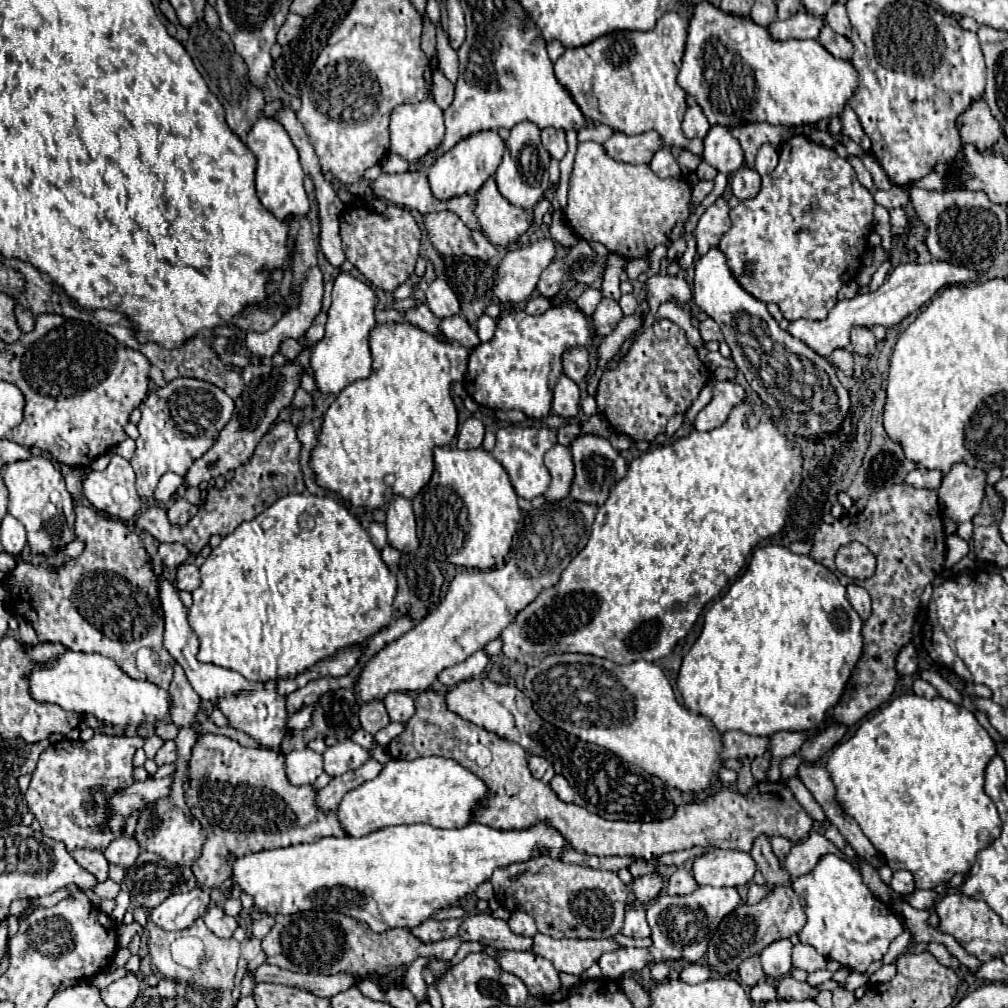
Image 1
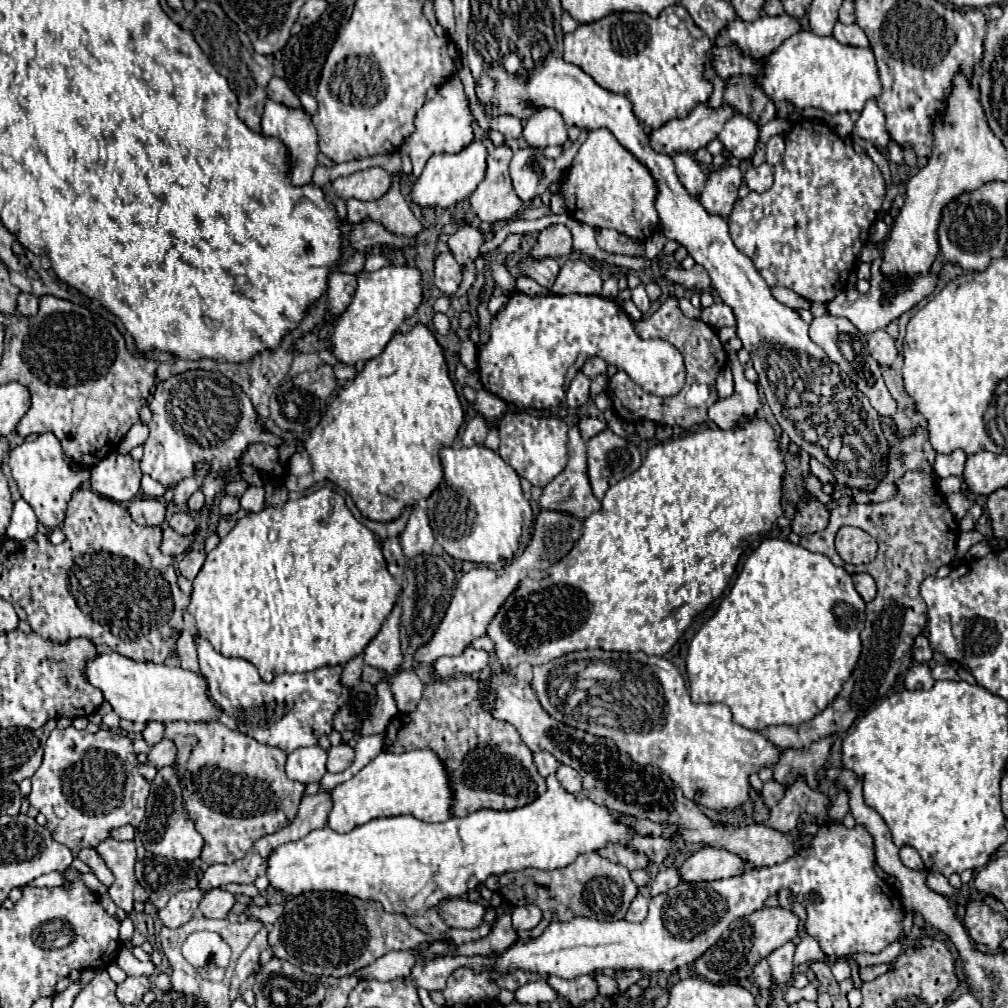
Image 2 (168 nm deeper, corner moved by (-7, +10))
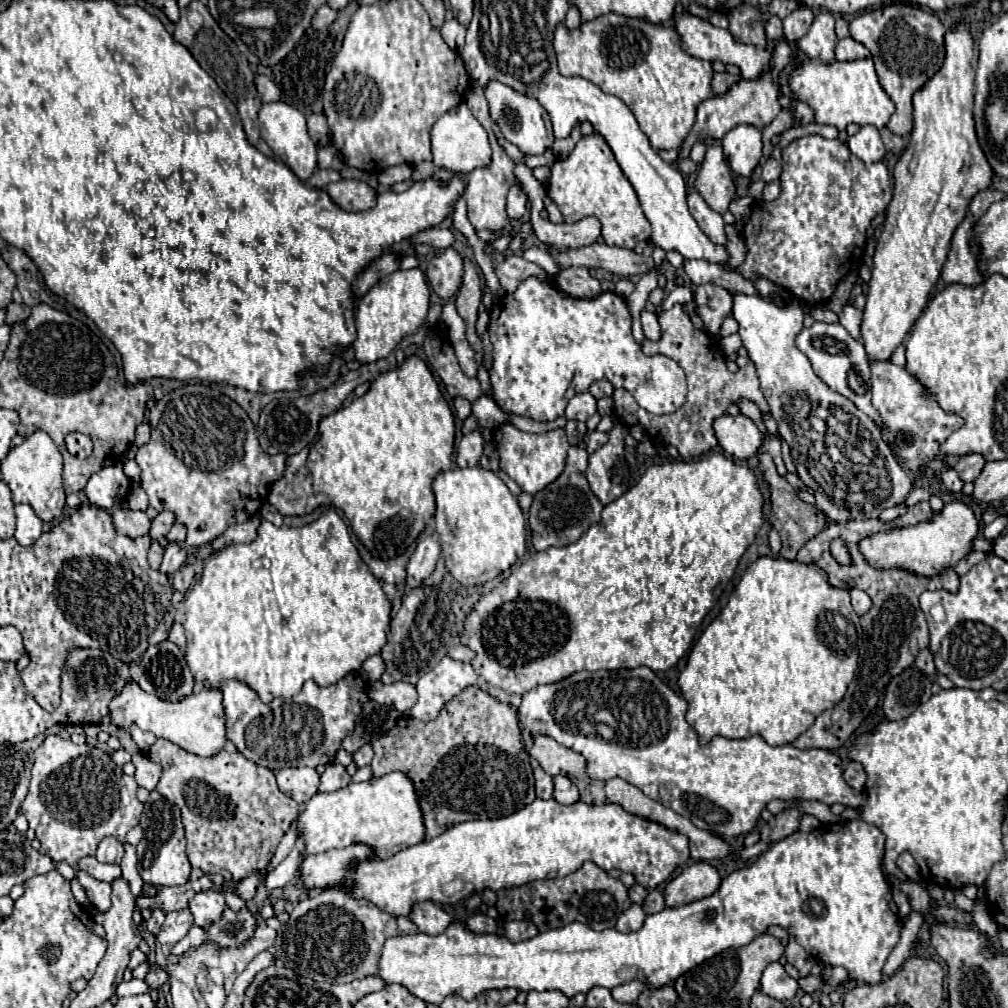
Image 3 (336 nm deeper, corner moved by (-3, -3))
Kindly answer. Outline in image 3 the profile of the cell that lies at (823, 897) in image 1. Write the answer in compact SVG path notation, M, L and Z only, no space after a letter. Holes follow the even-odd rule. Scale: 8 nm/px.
M862 820L824 824L812 832L794 832L792 836L774 842L762 856L758 856L750 866L740 868L722 880L722 886L708 898L664 908L658 914L650 914L638 932L622 934L618 930L594 932L592 928L572 922L564 928L548 930L536 938L524 942L510 942L496 934L472 934L462 922L454 922L446 932L438 936L412 934L388 938L382 948L382 958L378 964L378 974L388 984L402 984L410 994L424 1002L440 1004L448 994L460 994L466 1000L476 998L484 990L494 988L518 988L528 990L560 990L568 998L580 992L588 992L594 986L614 988L632 980L640 980L650 988L662 988L676 982L682 974L712 958L714 954L748 944L756 934L766 932L770 924L786 928L796 940L806 948L810 956L820 960L824 966L844 966L850 980L876 984L882 978L882 966L894 946L900 940L900 920L890 910L888 902L888 882L880 870L880 858L884 854L884 834Z

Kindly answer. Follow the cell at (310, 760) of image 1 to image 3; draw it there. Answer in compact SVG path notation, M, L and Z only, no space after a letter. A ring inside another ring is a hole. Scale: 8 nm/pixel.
M308 766L282 768L276 772L276 782L284 794L288 794L298 804L304 804L318 792L320 776L314 768Z

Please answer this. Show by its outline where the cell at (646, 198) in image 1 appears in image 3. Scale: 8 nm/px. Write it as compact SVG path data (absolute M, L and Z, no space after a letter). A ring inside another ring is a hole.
M600 134L580 138L570 156L556 160L546 188L548 196L558 204L566 224L594 216L600 220L602 236L610 246L634 248L638 242L650 240L650 222L644 218L636 190L620 170L610 146L600 138Z

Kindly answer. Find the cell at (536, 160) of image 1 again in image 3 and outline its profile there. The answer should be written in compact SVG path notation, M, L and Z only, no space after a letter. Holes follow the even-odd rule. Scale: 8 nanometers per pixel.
M512 184L510 192L508 192L508 204L506 204L508 216L510 218L522 218L526 214L526 206L528 206L526 192L522 190L520 184Z

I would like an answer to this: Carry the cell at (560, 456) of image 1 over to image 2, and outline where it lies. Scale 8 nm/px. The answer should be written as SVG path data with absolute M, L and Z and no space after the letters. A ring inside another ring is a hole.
M572 427L568 431L568 463L564 467L564 471L560 475L556 475L544 489L540 495L540 507L542 509L550 509L550 511L560 511L560 513L568 513L572 517L578 519L586 519L590 513L600 511L600 501L592 495L592 487L588 481L588 469L586 469L586 443L580 437L578 427Z

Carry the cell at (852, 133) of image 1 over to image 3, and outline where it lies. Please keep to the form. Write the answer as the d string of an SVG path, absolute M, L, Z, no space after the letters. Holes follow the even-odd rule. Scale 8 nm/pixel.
M862 126L854 136L850 136L848 148L854 156L858 156L864 162L878 162L886 154L880 132L874 126Z

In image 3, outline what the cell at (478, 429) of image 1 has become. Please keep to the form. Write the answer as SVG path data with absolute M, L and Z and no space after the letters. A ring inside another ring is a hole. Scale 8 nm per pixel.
M470 432L460 440L458 454L456 454L456 464L460 468L464 466L476 466L484 450L484 438L478 432Z

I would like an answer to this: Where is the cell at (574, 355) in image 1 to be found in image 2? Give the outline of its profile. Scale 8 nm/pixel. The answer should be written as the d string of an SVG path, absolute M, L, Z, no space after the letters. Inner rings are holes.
M592 357L592 359L588 359L586 365L582 367L582 373L588 375L590 379L594 379L594 377L598 377L598 375L604 375L604 373L606 373L606 367L608 367L608 365L606 365L604 359Z

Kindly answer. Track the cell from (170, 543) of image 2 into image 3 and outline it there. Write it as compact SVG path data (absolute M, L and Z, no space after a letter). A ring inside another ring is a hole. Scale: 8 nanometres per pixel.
M152 542L150 546L150 552L148 552L148 562L154 570L160 568L160 562L162 562L162 554L164 554L164 548L158 544L158 542Z

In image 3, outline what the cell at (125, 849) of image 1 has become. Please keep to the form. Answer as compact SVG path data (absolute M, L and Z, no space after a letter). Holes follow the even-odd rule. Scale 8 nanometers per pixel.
M94 856L82 858L78 868L88 872L96 880L102 880L102 882L114 882L122 876L122 870L120 870L118 864L104 864L104 862L98 862Z

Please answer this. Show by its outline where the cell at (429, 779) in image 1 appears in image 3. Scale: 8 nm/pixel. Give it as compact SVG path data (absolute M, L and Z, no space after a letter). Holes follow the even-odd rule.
M390 772L360 784L350 782L346 788L328 794L318 792L306 802L298 826L306 840L302 856L364 842L376 850L378 858L388 858L388 854L396 854L404 846L420 844L426 836L416 788L404 772Z

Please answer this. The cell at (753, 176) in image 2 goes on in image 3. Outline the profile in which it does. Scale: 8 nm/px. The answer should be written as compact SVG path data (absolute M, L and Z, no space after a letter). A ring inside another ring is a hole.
M778 180L768 182L768 184L764 186L764 190L762 190L762 198L760 198L760 202L776 200L776 198L778 198L778 194L780 194L780 182L778 182Z

